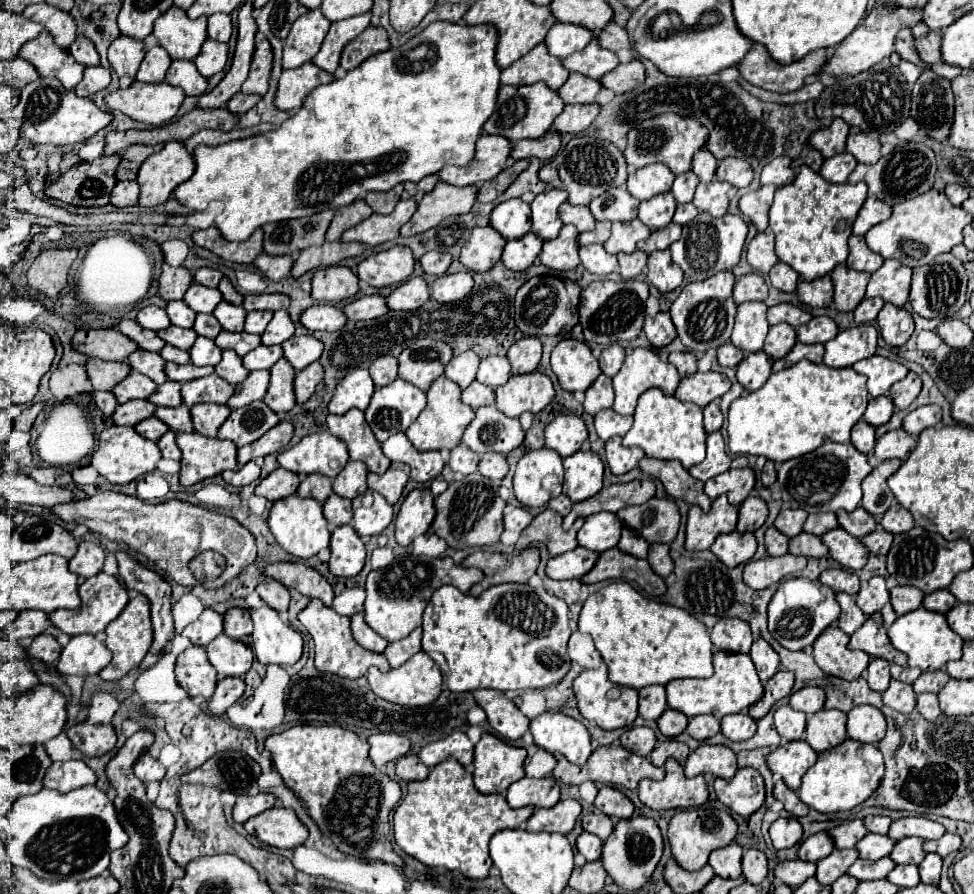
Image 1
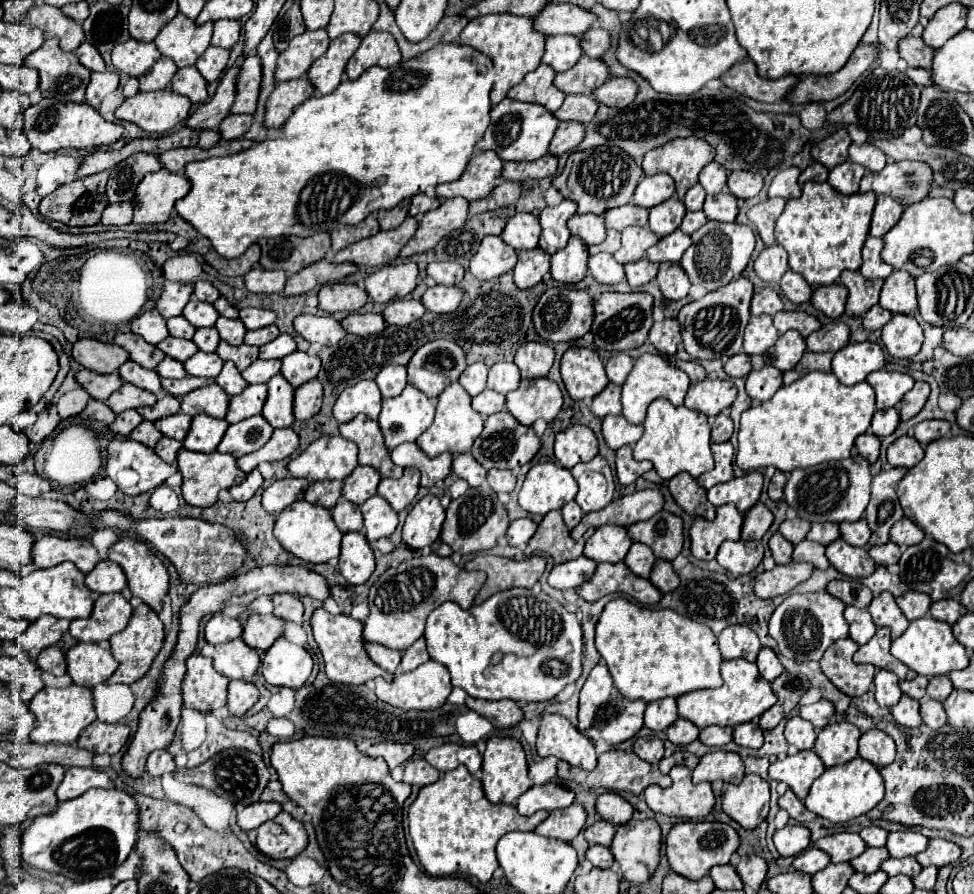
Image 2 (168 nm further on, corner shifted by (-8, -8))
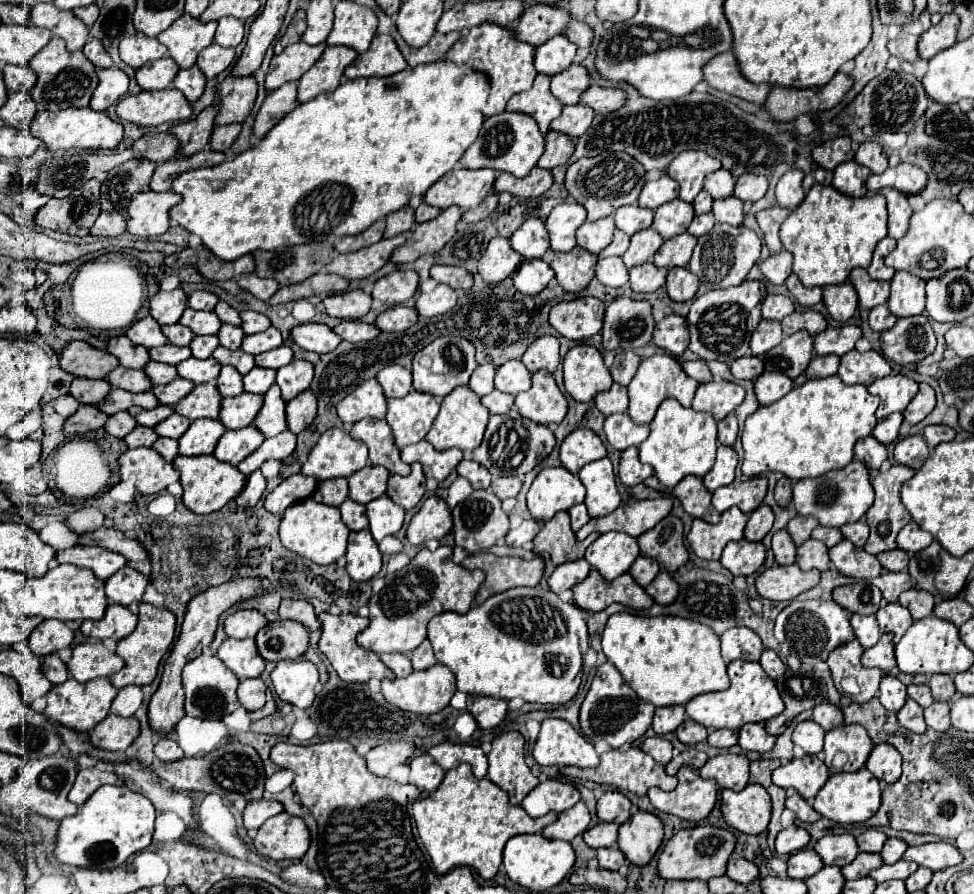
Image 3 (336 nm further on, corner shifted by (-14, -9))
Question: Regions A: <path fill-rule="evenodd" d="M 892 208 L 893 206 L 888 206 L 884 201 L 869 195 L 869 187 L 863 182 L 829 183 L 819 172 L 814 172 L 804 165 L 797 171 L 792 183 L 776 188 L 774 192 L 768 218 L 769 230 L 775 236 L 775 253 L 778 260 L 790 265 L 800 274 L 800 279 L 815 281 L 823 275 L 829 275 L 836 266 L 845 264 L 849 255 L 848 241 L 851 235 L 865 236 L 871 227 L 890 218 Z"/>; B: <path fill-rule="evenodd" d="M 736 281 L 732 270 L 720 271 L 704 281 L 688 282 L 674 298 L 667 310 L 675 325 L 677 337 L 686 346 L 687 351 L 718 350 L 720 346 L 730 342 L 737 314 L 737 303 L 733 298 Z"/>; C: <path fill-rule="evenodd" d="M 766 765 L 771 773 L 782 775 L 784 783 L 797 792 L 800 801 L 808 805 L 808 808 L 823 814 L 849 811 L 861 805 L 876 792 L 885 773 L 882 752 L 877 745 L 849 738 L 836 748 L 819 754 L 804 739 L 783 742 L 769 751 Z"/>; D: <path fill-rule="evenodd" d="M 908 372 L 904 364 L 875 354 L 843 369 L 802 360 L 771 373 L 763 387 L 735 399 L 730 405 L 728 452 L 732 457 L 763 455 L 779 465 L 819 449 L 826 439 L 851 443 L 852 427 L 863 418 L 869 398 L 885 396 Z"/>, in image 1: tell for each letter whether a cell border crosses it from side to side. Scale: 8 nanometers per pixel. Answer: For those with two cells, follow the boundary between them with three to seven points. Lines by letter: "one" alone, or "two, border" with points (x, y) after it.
A: two, border (868, 193), (853, 220), (853, 234)
B: one
C: two, border (818, 754), (817, 758), (801, 777), (797, 791)
D: two, border (852, 368), (865, 376), (866, 387), (870, 396)

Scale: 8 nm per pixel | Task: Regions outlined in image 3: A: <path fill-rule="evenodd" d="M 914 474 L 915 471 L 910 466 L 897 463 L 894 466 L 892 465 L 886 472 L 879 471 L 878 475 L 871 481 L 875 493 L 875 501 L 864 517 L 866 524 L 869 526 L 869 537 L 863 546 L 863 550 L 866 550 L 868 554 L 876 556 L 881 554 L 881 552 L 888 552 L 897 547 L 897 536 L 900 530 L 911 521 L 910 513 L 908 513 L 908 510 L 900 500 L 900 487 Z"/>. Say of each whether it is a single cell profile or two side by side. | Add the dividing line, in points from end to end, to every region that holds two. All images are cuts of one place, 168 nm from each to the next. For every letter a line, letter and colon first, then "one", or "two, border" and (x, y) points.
A: one

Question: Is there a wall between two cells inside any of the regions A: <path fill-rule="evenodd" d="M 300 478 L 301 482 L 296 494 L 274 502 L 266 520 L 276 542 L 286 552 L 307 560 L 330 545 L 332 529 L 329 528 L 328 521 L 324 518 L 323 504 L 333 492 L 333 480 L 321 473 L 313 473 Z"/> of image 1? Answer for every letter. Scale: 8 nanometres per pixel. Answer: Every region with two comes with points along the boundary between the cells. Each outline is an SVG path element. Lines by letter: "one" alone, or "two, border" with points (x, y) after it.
A: two, border (296, 494), (315, 498), (322, 504)

